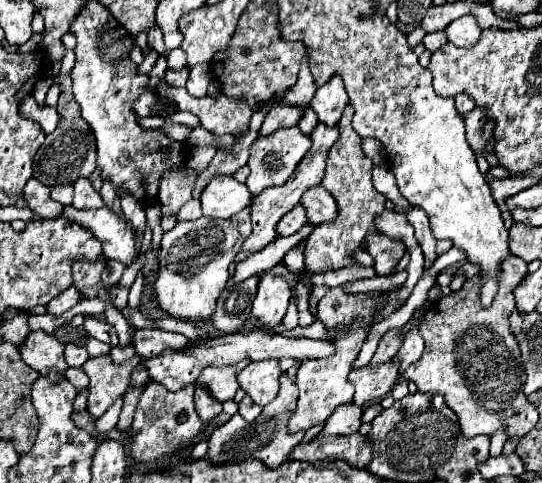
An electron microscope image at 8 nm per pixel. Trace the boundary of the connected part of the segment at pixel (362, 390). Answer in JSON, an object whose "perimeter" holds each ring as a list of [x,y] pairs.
{"perimeter":[[[392,359],[386,361],[382,365],[374,367],[360,367],[354,369],[348,377],[356,387],[356,395],[354,395],[354,403],[356,405],[368,405],[372,401],[378,401],[382,397],[386,397],[392,387],[398,383],[400,379],[400,361]]]}

